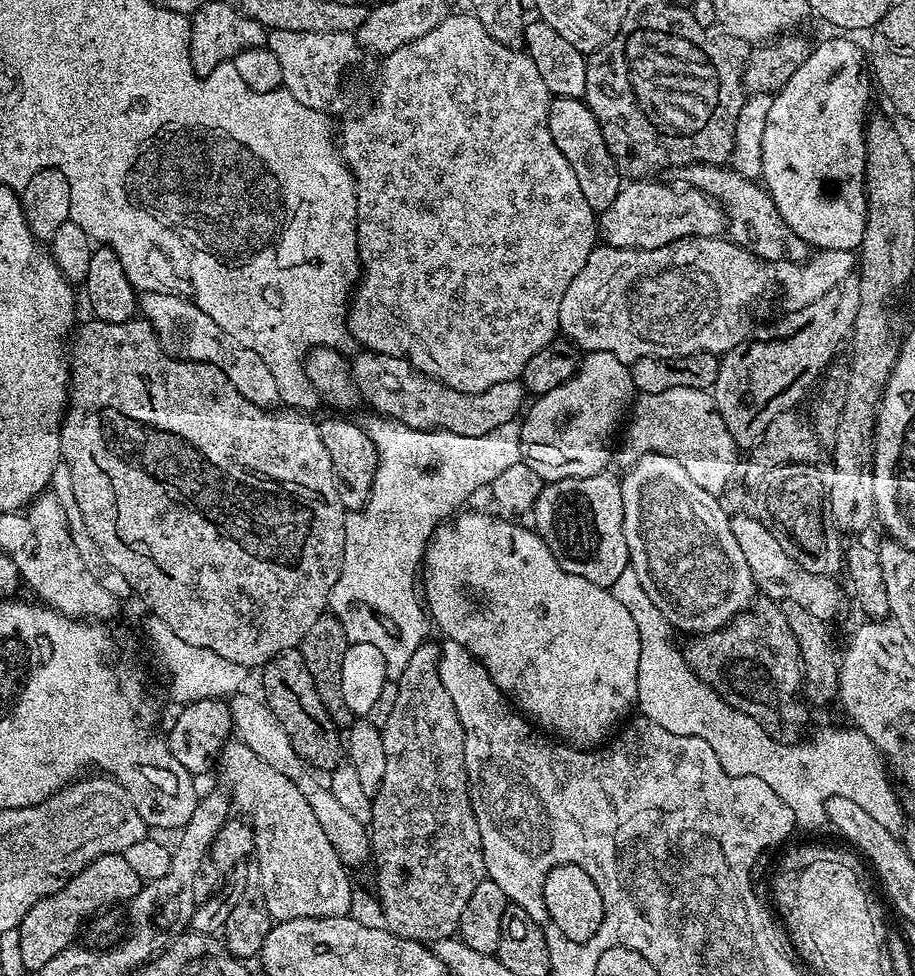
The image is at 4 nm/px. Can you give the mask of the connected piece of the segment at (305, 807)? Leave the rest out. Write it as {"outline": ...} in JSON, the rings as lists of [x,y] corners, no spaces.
{"outline":[[[239,738],[229,739],[218,757],[218,772],[224,779],[223,787],[230,793],[233,805],[241,808],[243,815],[252,825],[252,847],[256,864],[254,871],[260,876],[260,889],[266,898],[266,910],[273,921],[293,920],[307,916],[347,916],[352,908],[352,880],[348,877],[349,869],[340,860],[334,846],[326,836],[322,824],[314,816],[301,791],[290,778],[278,774],[262,758],[254,754],[250,747]]]}

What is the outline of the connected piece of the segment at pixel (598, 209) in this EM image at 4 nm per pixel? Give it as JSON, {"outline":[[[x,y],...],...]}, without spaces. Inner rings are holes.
{"outline":[[[555,97],[548,106],[548,125],[550,138],[554,138],[554,146],[562,150],[566,162],[574,170],[574,178],[578,178],[578,186],[582,186],[582,195],[590,202],[592,211],[599,214],[618,198],[622,187],[622,177],[616,168],[614,158],[606,146],[606,138],[602,138],[602,130],[598,118],[588,109],[583,99]]]}

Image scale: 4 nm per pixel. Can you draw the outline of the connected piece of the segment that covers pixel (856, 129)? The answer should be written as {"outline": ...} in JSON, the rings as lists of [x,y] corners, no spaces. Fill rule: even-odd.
{"outline":[[[836,34],[833,40],[824,40],[809,51],[806,62],[794,70],[794,78],[772,96],[770,114],[766,114],[766,134],[762,134],[762,183],[772,193],[778,214],[786,218],[786,226],[816,250],[859,249],[866,230],[864,111],[873,85],[866,71],[865,53],[852,40],[855,39]]]}

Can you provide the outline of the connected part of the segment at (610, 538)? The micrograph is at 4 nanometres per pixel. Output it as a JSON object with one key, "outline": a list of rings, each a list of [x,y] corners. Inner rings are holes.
{"outline":[[[605,470],[598,474],[590,474],[586,478],[566,478],[545,483],[534,509],[536,524],[534,531],[540,536],[554,554],[558,566],[570,574],[578,574],[578,578],[586,578],[586,582],[594,582],[594,586],[611,589],[618,578],[630,567],[626,534],[624,533],[624,511],[622,510],[621,477],[615,476],[612,470]]]}

